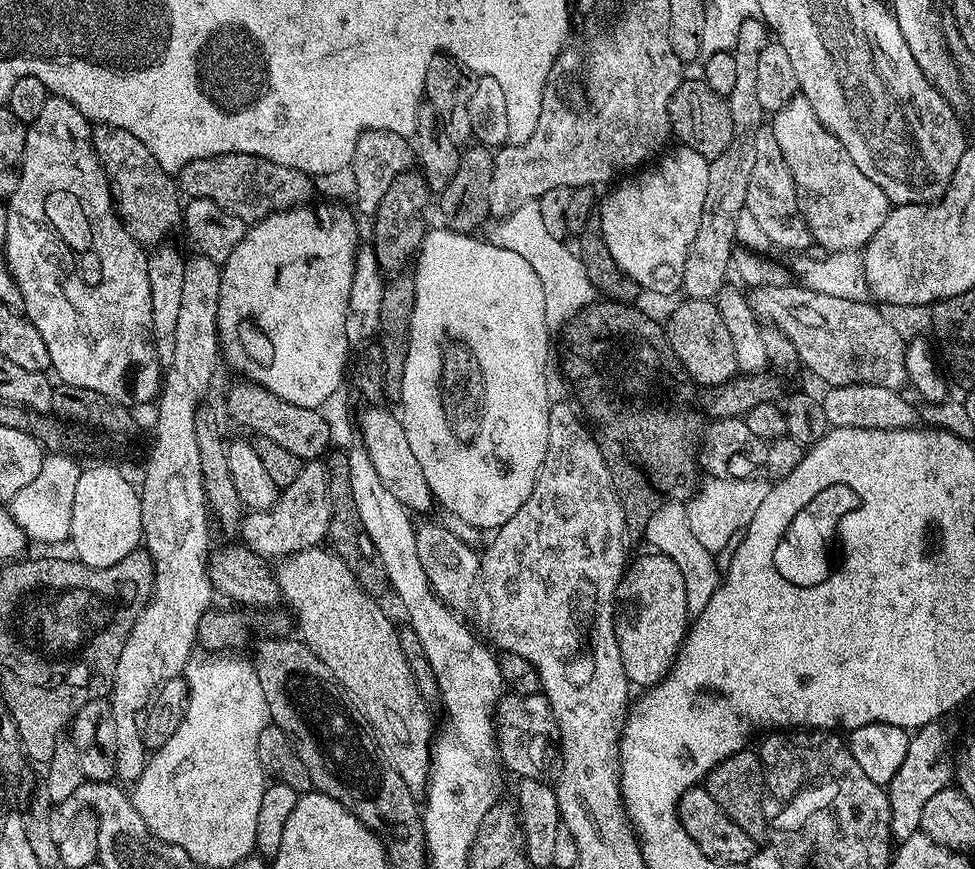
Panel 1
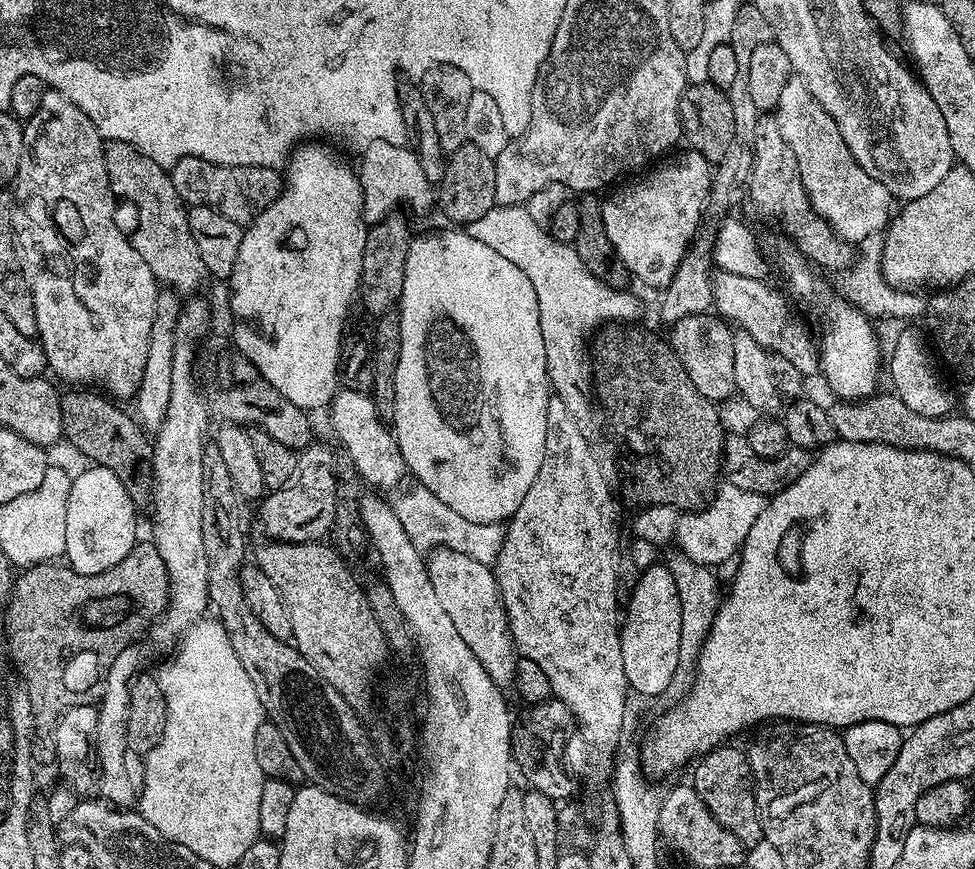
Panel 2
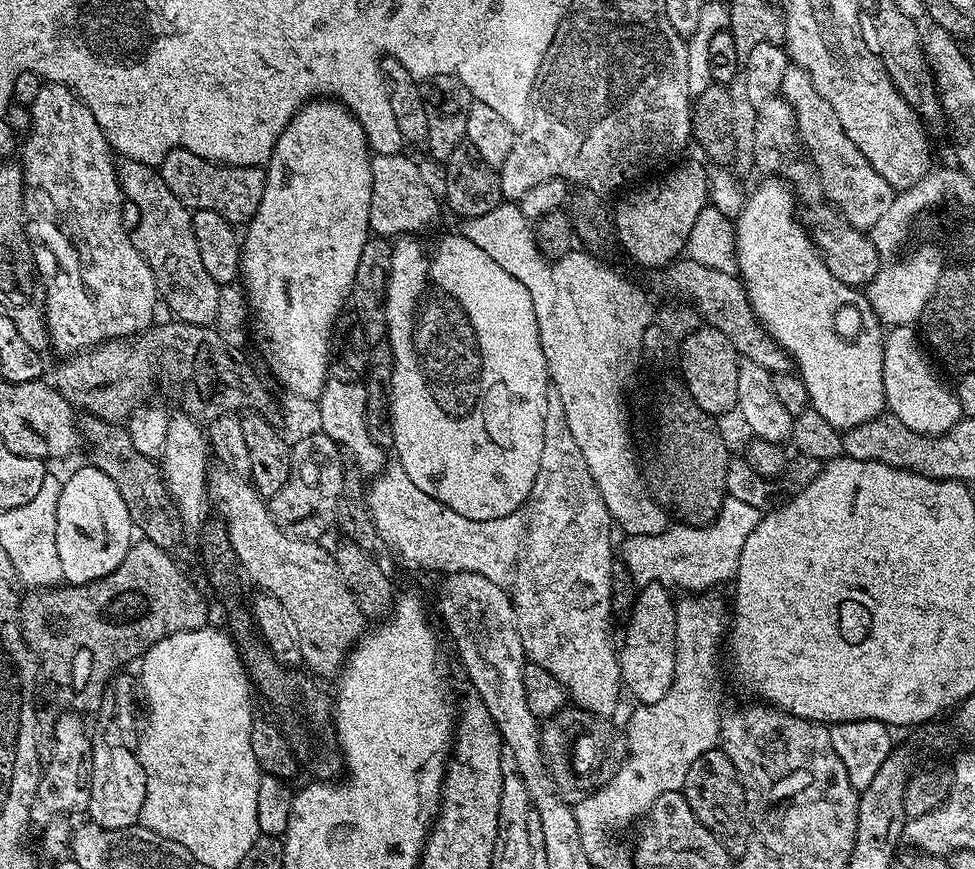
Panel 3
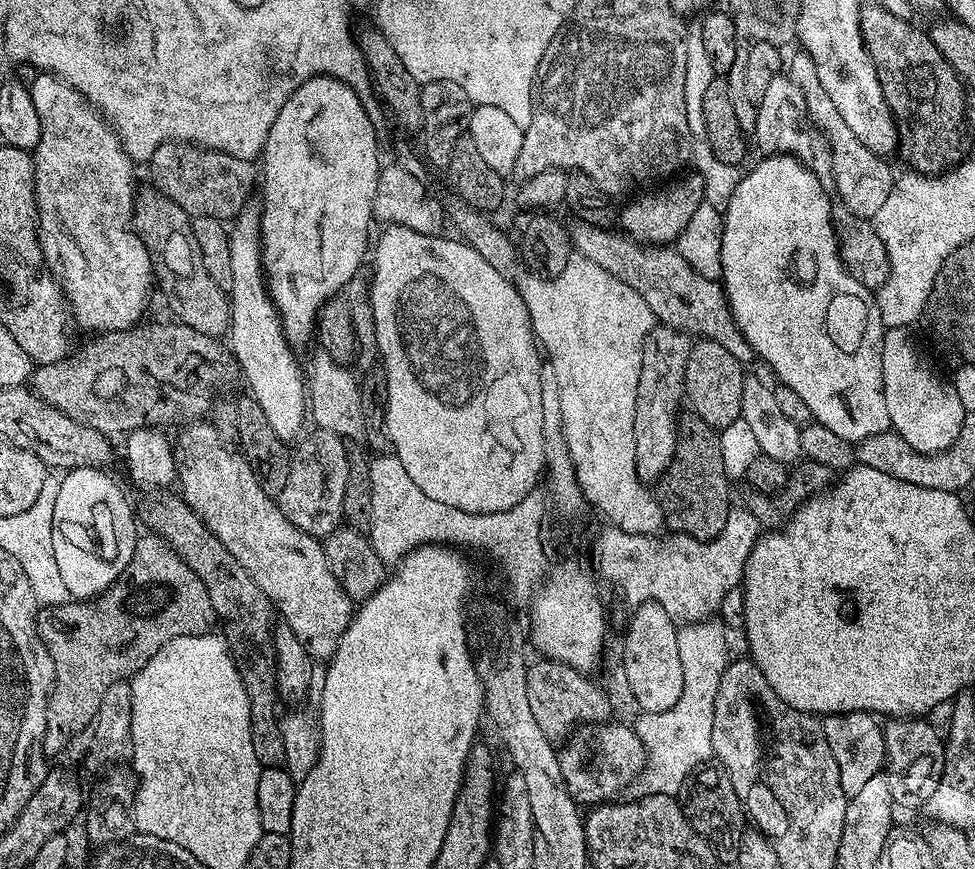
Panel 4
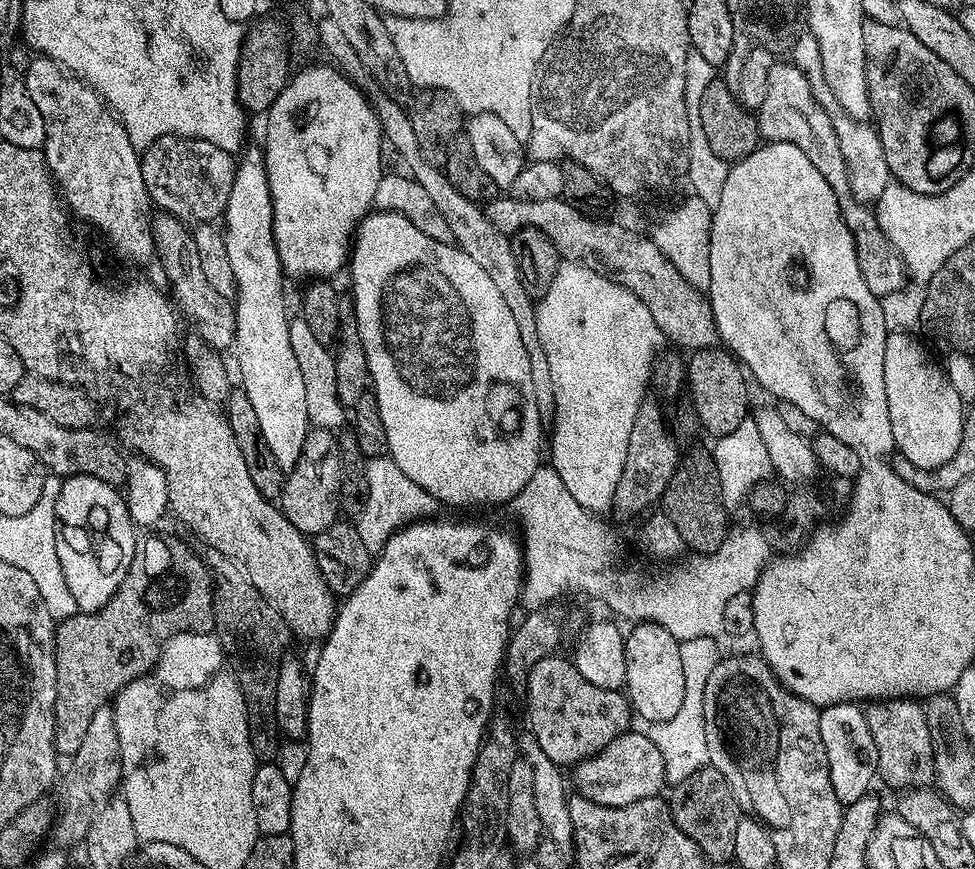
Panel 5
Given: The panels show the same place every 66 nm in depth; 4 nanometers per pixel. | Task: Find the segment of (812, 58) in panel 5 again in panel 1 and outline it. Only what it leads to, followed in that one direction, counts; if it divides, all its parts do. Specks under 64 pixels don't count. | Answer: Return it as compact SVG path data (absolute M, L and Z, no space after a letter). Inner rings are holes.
M797 94L782 110L771 113L770 127L782 158L786 158L786 166L790 166L798 211L808 223L813 241L829 253L863 249L888 217L887 194L854 166L854 158L846 154L846 146L822 126L805 96Z

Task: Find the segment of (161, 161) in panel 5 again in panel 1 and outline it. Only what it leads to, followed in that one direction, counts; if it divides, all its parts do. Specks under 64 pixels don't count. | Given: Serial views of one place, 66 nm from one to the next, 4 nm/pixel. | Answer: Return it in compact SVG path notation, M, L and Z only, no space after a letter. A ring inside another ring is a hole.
M227 152L224 156L211 156L201 160L192 160L178 174L178 188L185 197L197 200L210 198L218 202L230 214L244 220L245 225L251 226L257 220L266 218L275 212L287 212L290 208L298 208L309 203L312 196L313 177L307 172L299 172L290 166L280 166L278 162L270 162L261 156L251 156L245 152Z

